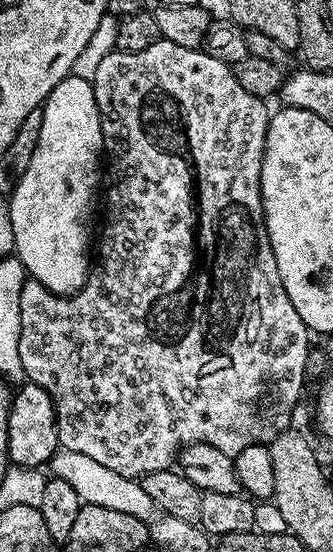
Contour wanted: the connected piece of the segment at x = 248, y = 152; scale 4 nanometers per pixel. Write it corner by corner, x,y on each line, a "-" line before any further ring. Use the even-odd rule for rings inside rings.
164,39
151,43
151,47
143,47
143,51
131,51
130,53
114,51
111,55
107,55
107,59
102,59
99,62
92,82
97,106
101,112
101,130
105,140
104,152
107,154
107,169
108,172
109,169
113,172
110,177
109,174
107,177
107,185
109,181
109,214
105,217
105,230
101,233
101,250
98,253
96,250
95,264
90,268
89,277
78,293
68,295
53,293
47,287
43,287
43,283
32,279
26,280
19,295
19,361
22,364
24,376
32,384
43,387
43,391
47,391
47,395
51,395
57,416
58,446
67,451
79,451
79,455
87,455
90,459
96,459
98,463
103,463
103,467
111,467
111,471
119,471
119,475
124,477
140,479
146,477
151,471
174,468
181,450
185,446
195,443
207,443
211,447
219,447
219,451
223,451
231,458
236,457
239,451
243,451
243,447
268,445
283,430
290,428
292,421
289,420
293,417
293,408
296,407
297,400
300,399
301,392
305,389
305,381
307,382
305,368
311,352
311,346
309,346
311,330
303,323
303,319
299,319
299,311
295,311
295,307
291,307
291,299
287,299
287,291
283,287
283,279
279,275
279,267
275,263
275,251
271,247
265,226
265,212
261,198
261,164
265,154
265,140
267,139
271,109
265,106
268,104
262,98
251,95
251,91
243,91
243,87
239,87
239,79
234,66
215,59
211,54
205,52
204,48
179,47
179,43
171,43

